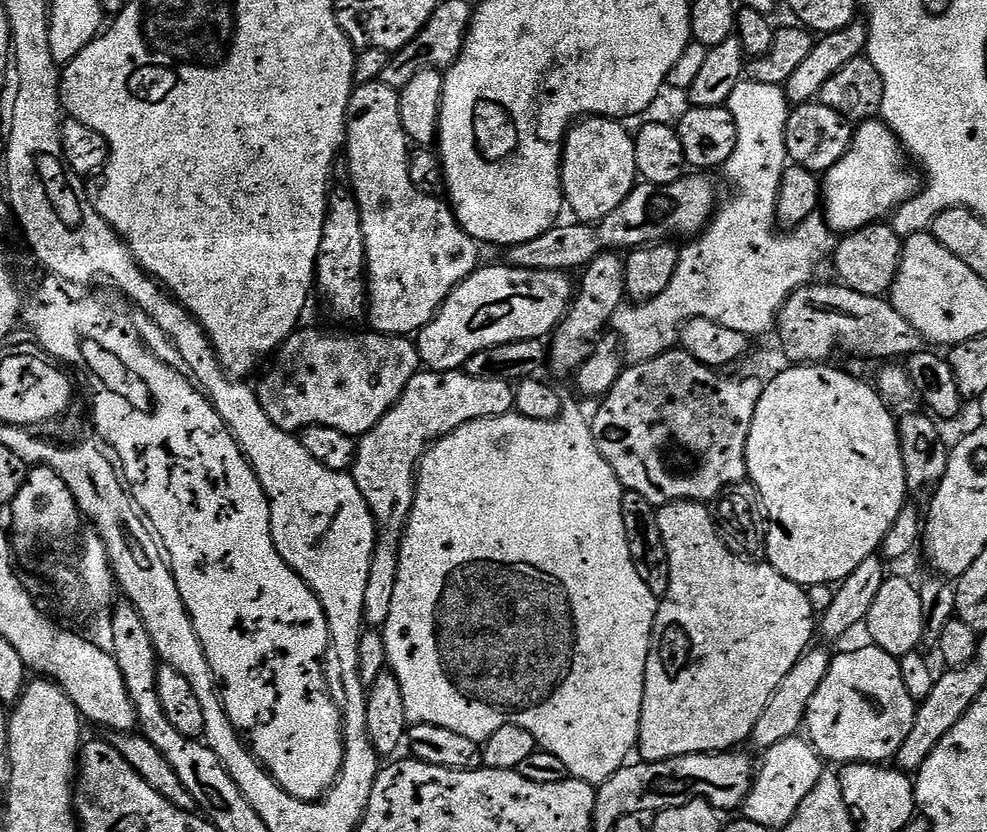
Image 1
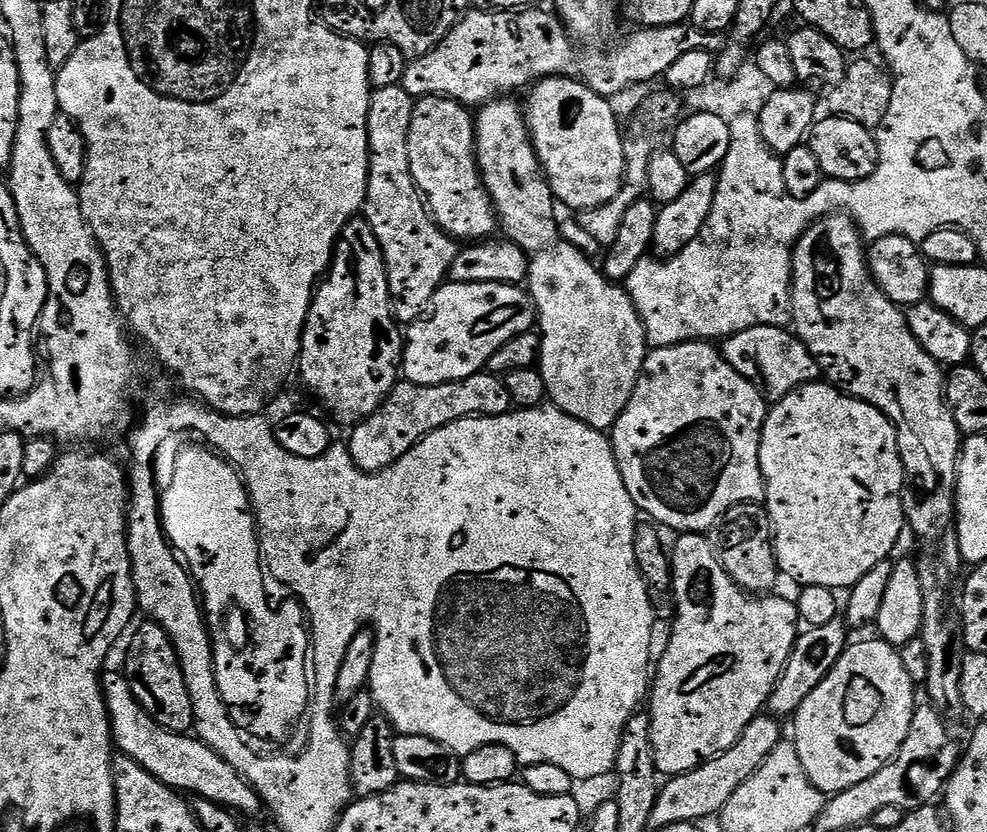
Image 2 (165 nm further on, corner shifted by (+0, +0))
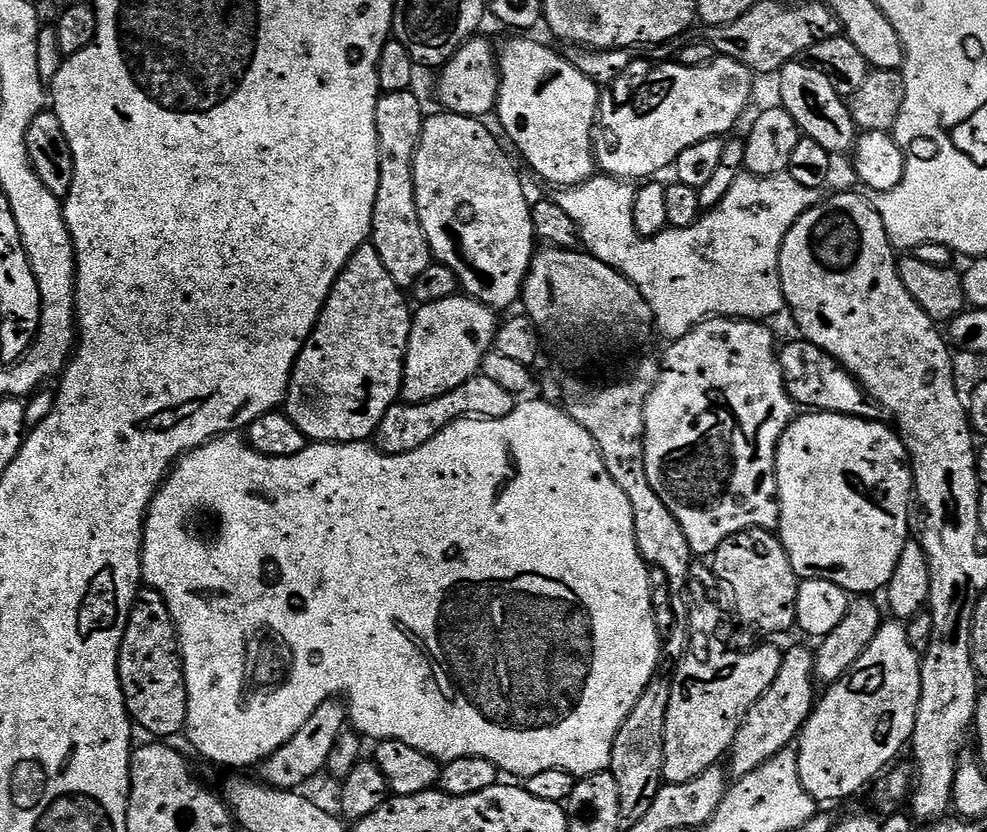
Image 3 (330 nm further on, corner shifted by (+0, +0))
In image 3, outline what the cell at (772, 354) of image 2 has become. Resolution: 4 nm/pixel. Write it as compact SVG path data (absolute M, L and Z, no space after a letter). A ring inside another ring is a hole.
M796 338L793 344L779 349L780 365L784 375L784 385L793 405L804 410L833 412L843 416L857 416L863 420L879 421L882 409L866 389L830 354L823 352L808 340Z

